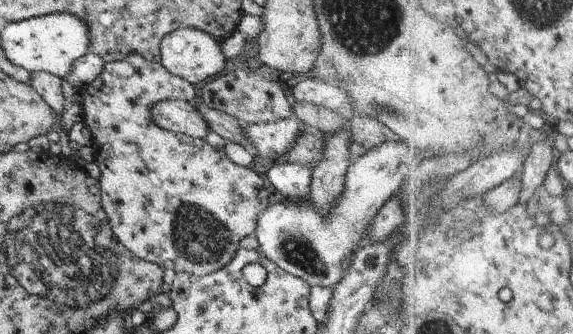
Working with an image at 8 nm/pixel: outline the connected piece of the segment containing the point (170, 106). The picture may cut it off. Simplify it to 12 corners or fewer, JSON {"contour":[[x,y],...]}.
{"contour":[[160,98],[152,121],[203,139],[210,131],[188,99]]}

